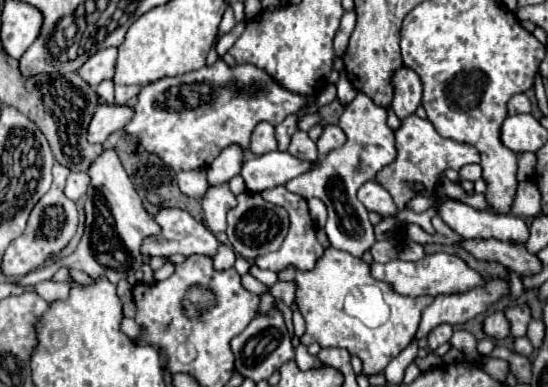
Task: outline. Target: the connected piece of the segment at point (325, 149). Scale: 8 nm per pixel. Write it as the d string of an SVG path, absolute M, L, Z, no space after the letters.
M326 125L322 131L322 137L318 139L318 153L320 157L326 157L330 151L342 147L346 143L346 135L338 125Z

